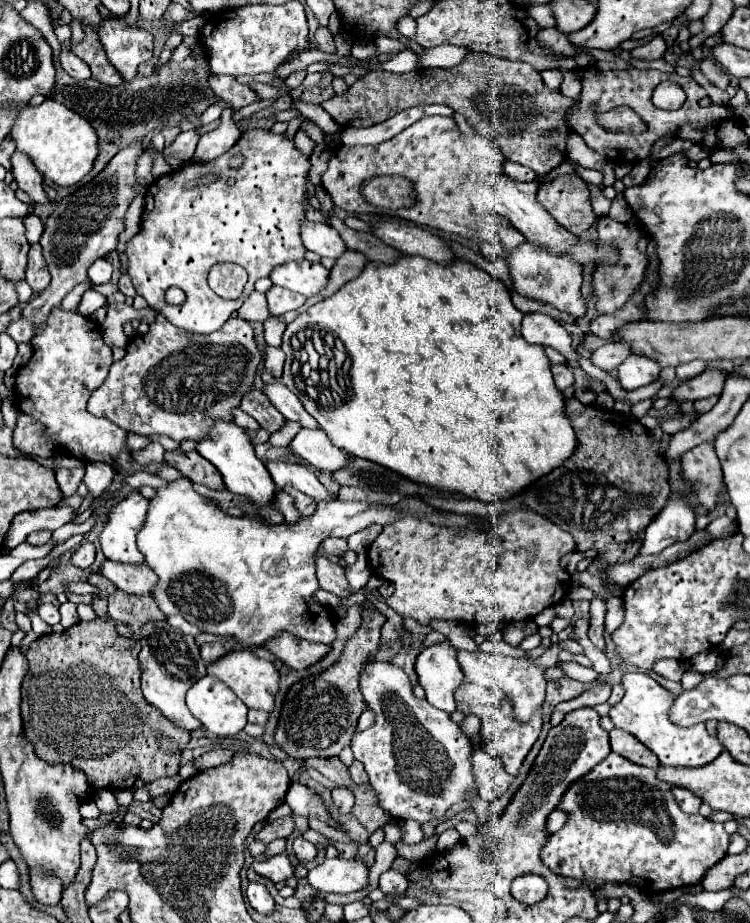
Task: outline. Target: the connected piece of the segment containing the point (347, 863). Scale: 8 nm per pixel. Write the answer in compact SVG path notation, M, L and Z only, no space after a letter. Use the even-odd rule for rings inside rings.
M325 858L321 864L309 870L307 880L319 892L355 892L367 884L369 870L357 860L345 858Z

